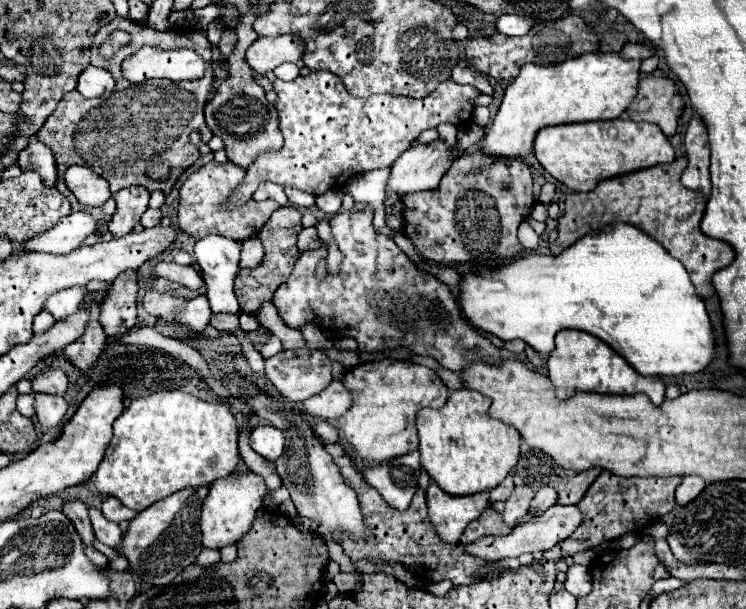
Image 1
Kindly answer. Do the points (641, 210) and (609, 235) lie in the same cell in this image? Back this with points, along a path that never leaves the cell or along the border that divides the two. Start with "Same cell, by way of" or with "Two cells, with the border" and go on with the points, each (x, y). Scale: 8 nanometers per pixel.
Two cells, with the border (571, 246), (580, 238), (586, 236), (586, 234), (597, 232), (604, 226), (620, 222), (638, 227), (644, 234), (647, 234), (662, 245)

